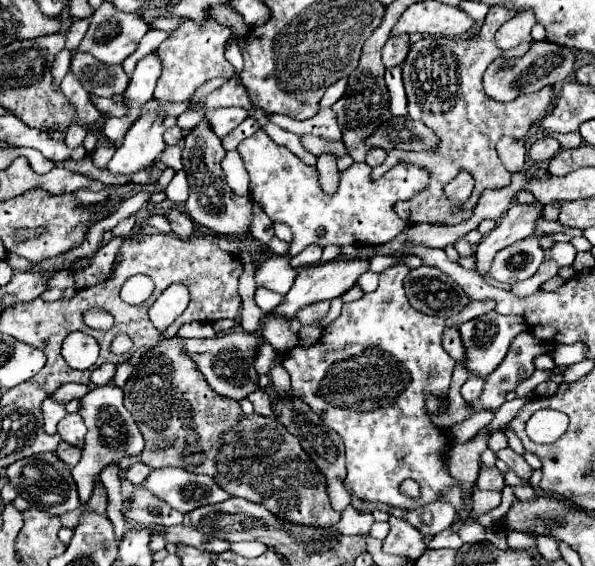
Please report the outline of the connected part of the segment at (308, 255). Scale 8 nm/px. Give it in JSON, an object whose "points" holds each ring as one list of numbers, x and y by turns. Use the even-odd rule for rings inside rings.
{"points":[[311,245,309,249,305,249,305,251,301,251,299,255,291,257,291,259,289,259,289,265,291,265,293,269,297,269,297,267,301,267,301,265,313,265,313,263,317,263,317,253,315,253,313,247,315,247,315,245]]}

